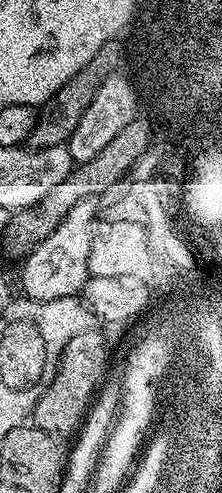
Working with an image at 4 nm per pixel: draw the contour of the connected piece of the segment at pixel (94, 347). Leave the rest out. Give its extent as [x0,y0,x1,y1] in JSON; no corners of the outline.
[30,329,109,441]

